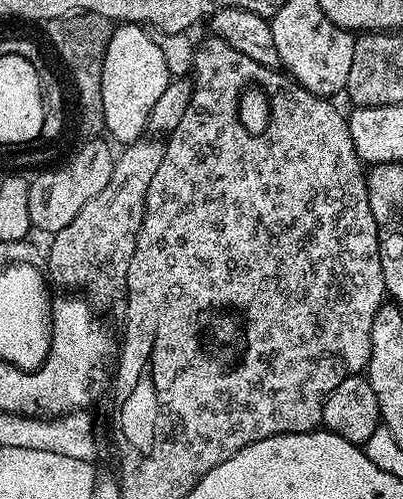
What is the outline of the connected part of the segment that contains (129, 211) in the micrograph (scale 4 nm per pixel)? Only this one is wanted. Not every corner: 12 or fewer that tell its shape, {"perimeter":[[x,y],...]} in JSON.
{"perimeter":[[140,138],[45,264],[63,290],[126,305],[162,143]]}

